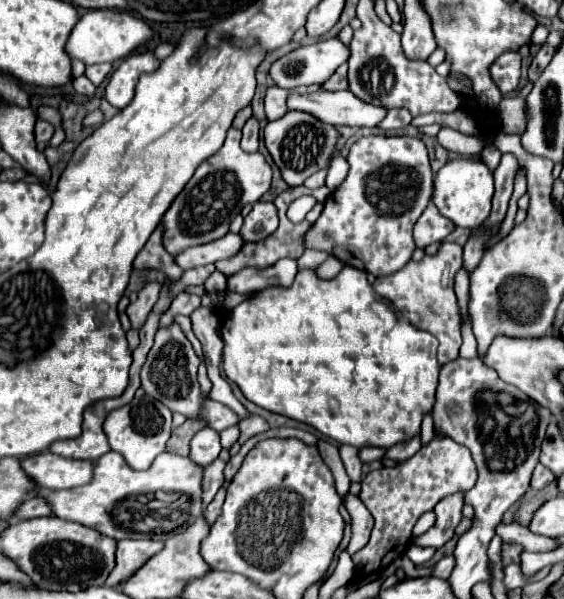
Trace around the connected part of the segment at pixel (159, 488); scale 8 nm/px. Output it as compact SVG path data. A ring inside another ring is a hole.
M109 451L105 455L101 455L95 461L95 471L89 483L81 485L81 487L73 487L73 489L61 489L61 491L51 491L51 489L41 489L37 491L35 497L43 497L49 507L51 513L59 519L65 521L73 521L73 523L81 523L85 527L91 527L107 537L113 539L153 539L153 541L167 541L171 535L187 529L201 511L201 473L203 469L193 463L187 457L181 455L171 455L171 453L161 453L153 465L145 471L131 471L131 467L127 467L125 459L115 453Z

